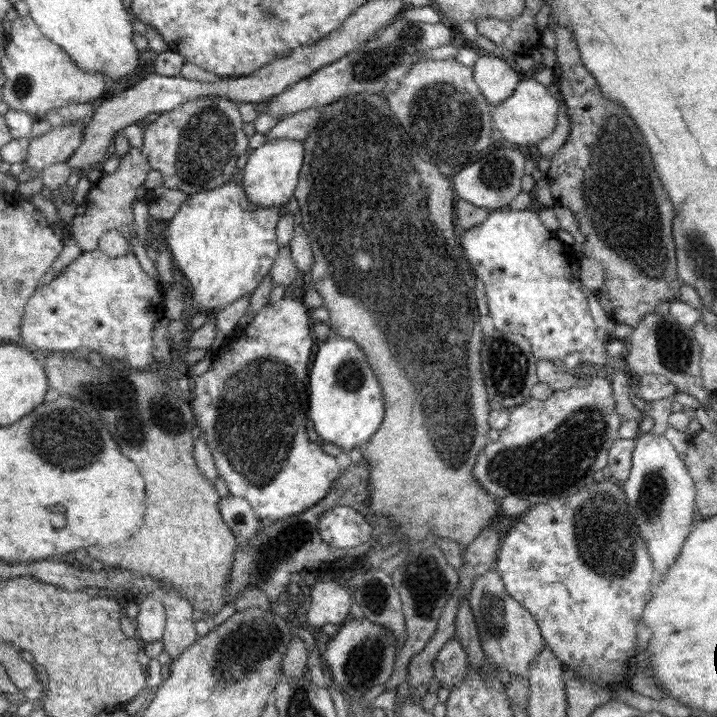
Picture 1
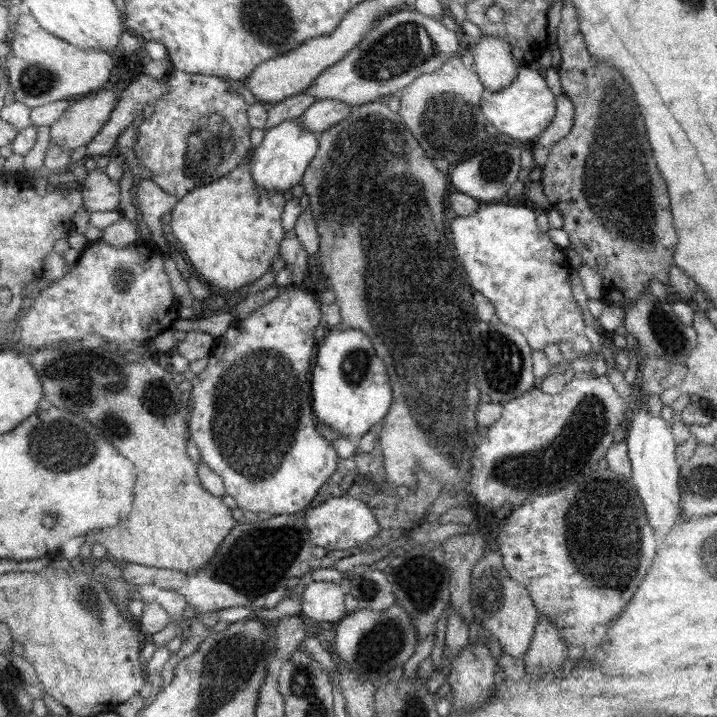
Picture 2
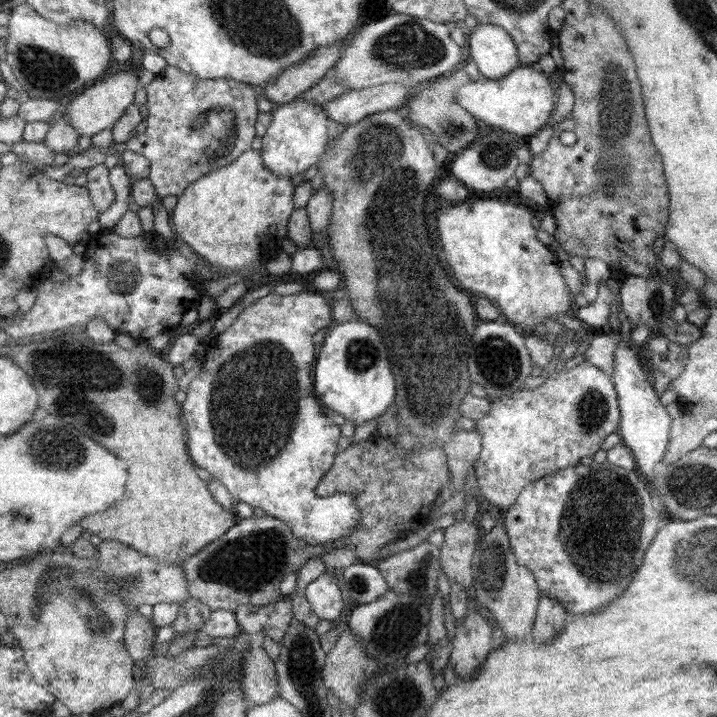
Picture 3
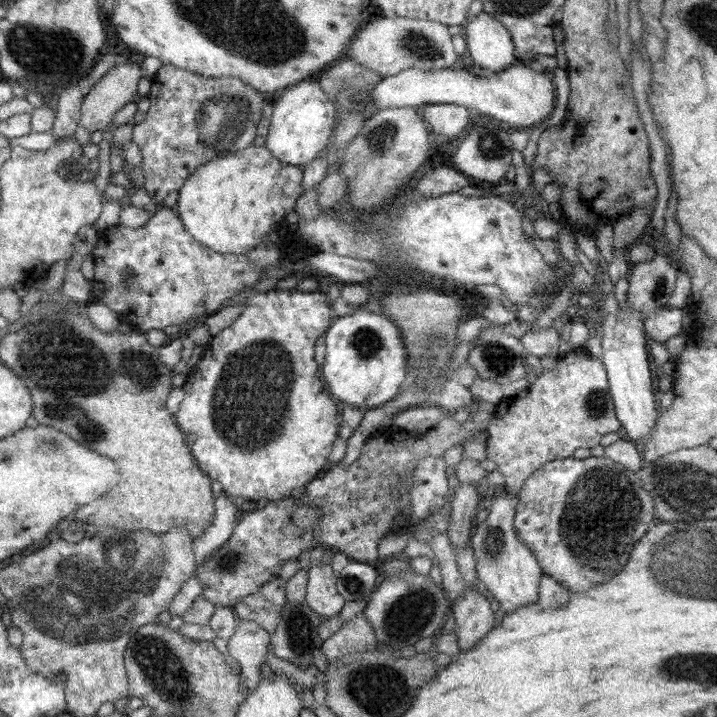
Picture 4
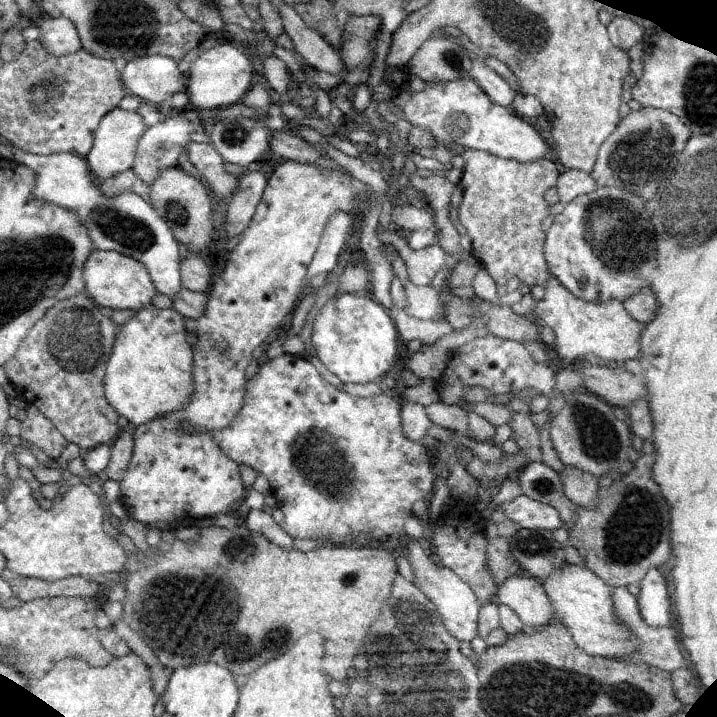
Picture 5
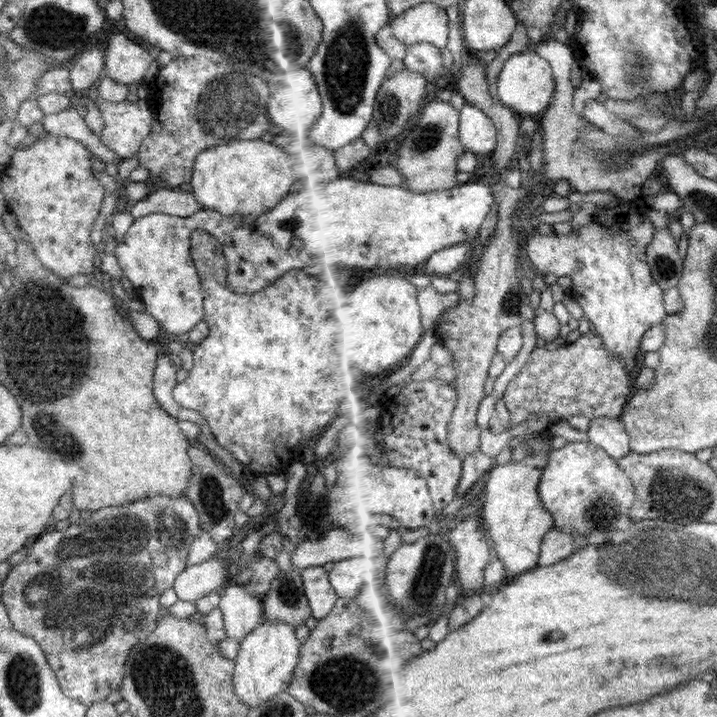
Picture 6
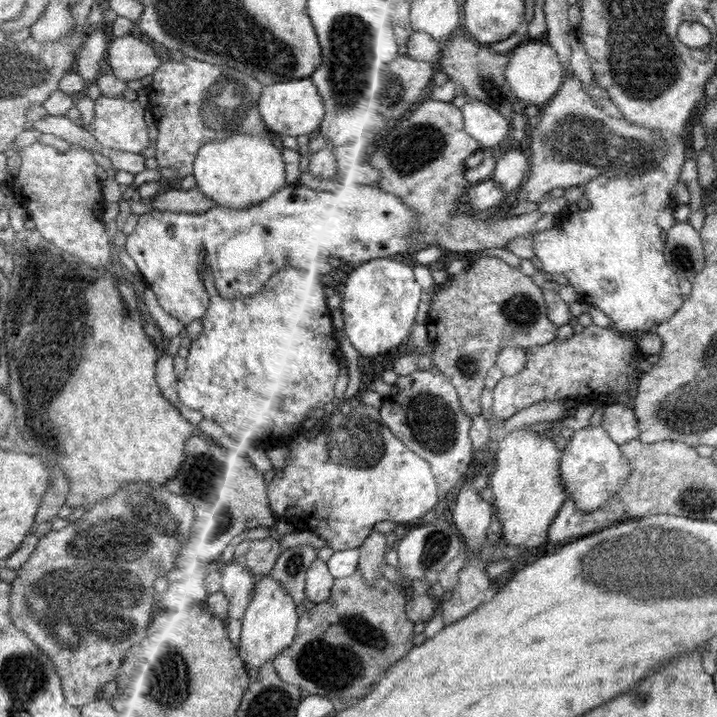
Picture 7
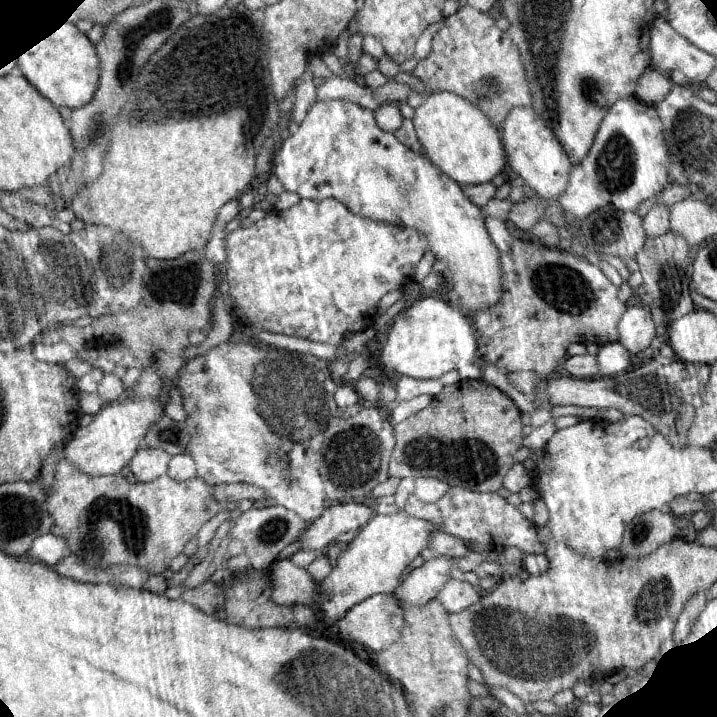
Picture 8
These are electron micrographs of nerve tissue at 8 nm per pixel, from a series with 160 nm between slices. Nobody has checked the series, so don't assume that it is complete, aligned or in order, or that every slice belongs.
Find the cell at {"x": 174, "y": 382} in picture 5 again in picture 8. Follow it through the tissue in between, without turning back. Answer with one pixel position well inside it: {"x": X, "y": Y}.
{"x": 460, "y": 142}

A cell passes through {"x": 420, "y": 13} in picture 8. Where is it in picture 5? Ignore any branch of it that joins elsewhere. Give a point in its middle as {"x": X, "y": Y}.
{"x": 39, "y": 430}

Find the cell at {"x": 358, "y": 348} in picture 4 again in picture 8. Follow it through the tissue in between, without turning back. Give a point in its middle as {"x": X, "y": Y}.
{"x": 428, "y": 341}

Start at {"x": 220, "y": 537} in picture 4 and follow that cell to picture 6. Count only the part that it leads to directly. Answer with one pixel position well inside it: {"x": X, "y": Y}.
{"x": 195, "y": 583}

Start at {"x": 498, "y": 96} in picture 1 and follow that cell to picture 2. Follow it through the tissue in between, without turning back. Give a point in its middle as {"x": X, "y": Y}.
{"x": 493, "y": 59}

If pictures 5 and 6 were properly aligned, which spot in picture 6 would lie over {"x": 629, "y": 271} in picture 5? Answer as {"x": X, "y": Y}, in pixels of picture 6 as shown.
{"x": 575, "y": 538}

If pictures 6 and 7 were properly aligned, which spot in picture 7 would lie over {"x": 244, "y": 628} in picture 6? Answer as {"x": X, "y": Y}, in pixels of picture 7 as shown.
{"x": 243, "y": 618}

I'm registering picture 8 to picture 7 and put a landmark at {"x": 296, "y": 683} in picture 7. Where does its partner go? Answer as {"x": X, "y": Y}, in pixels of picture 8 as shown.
{"x": 55, "y": 520}

